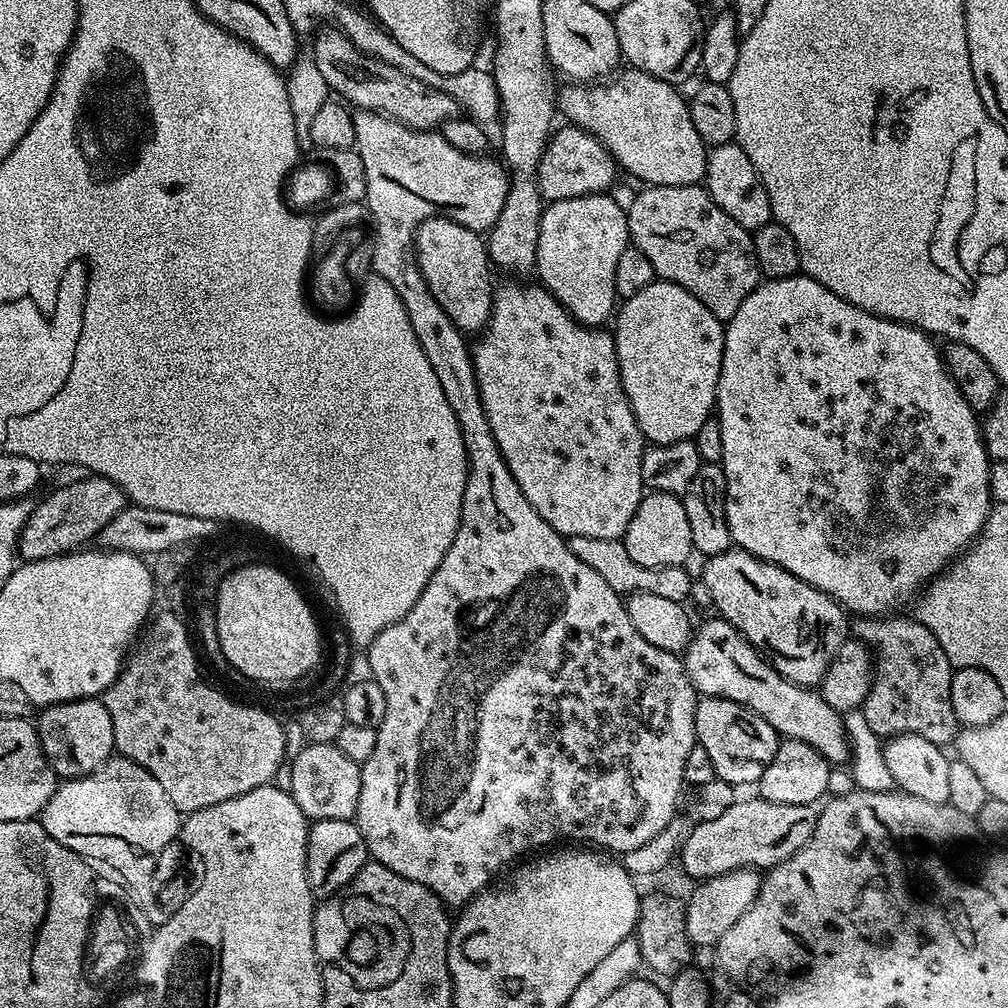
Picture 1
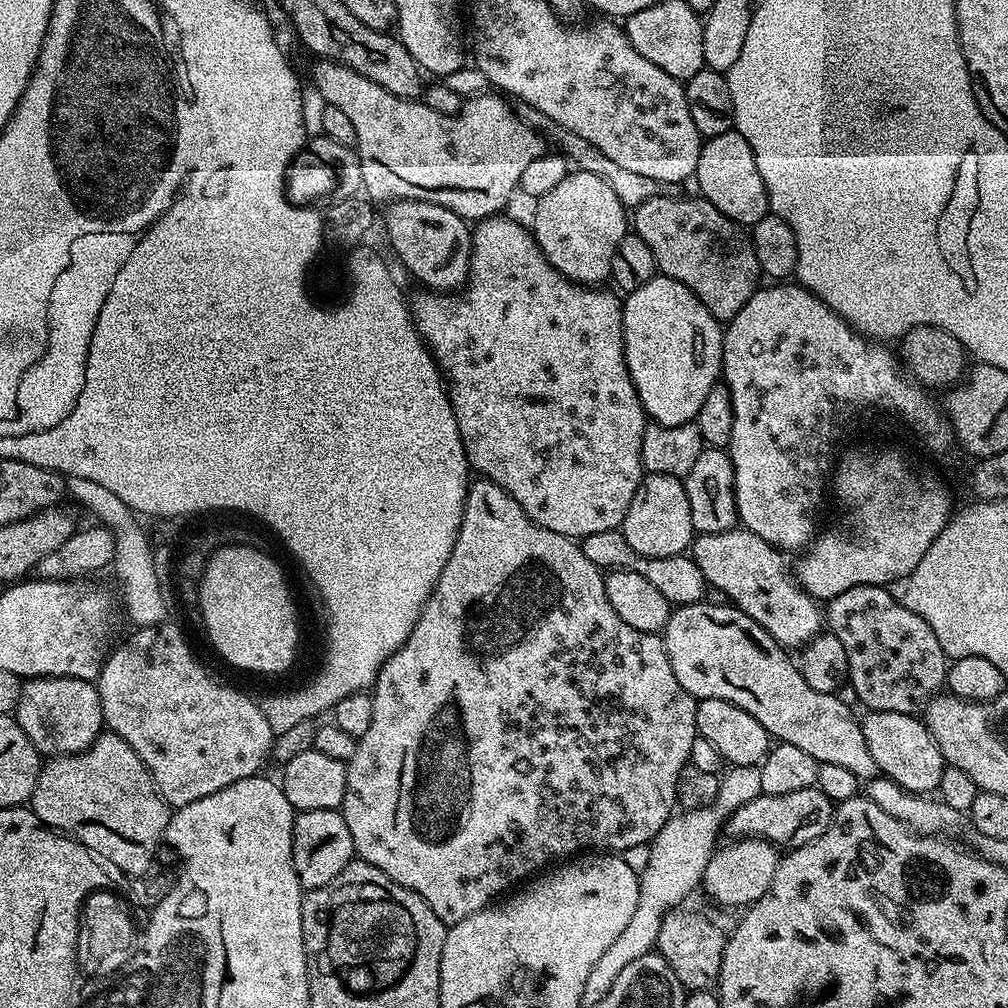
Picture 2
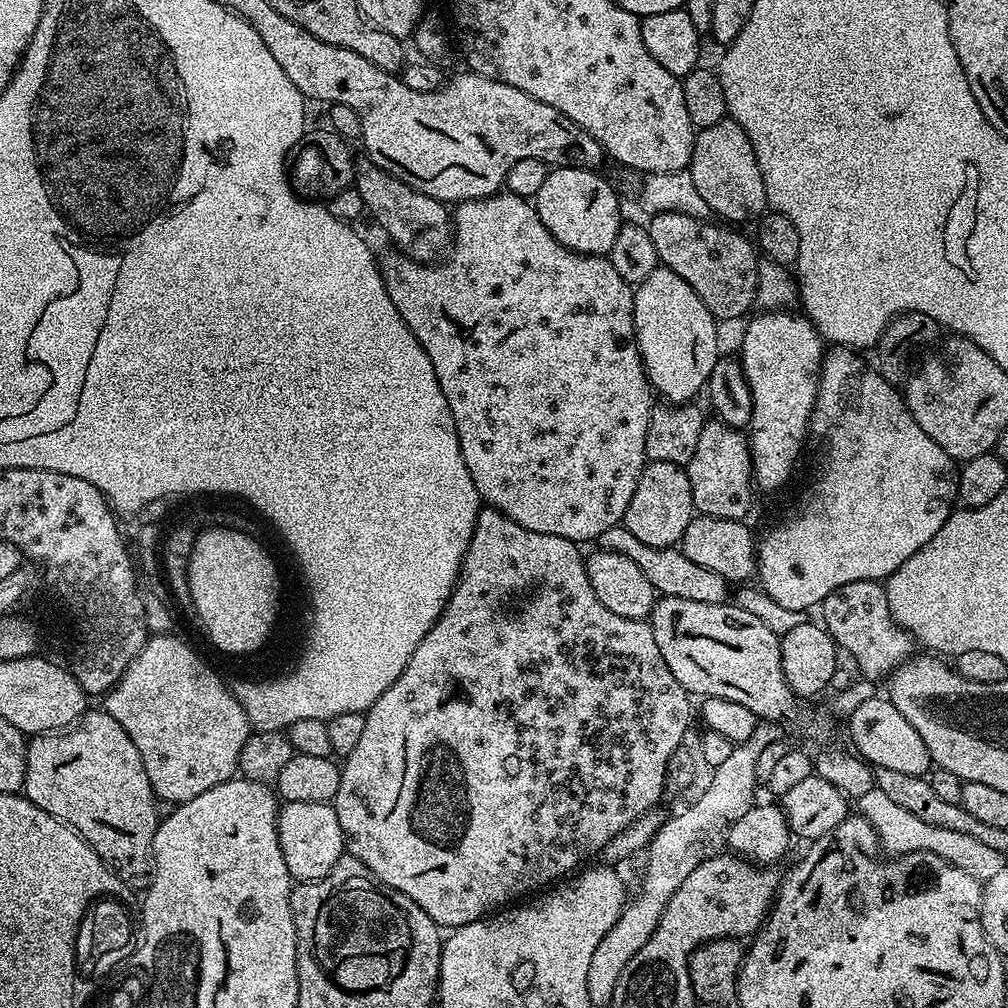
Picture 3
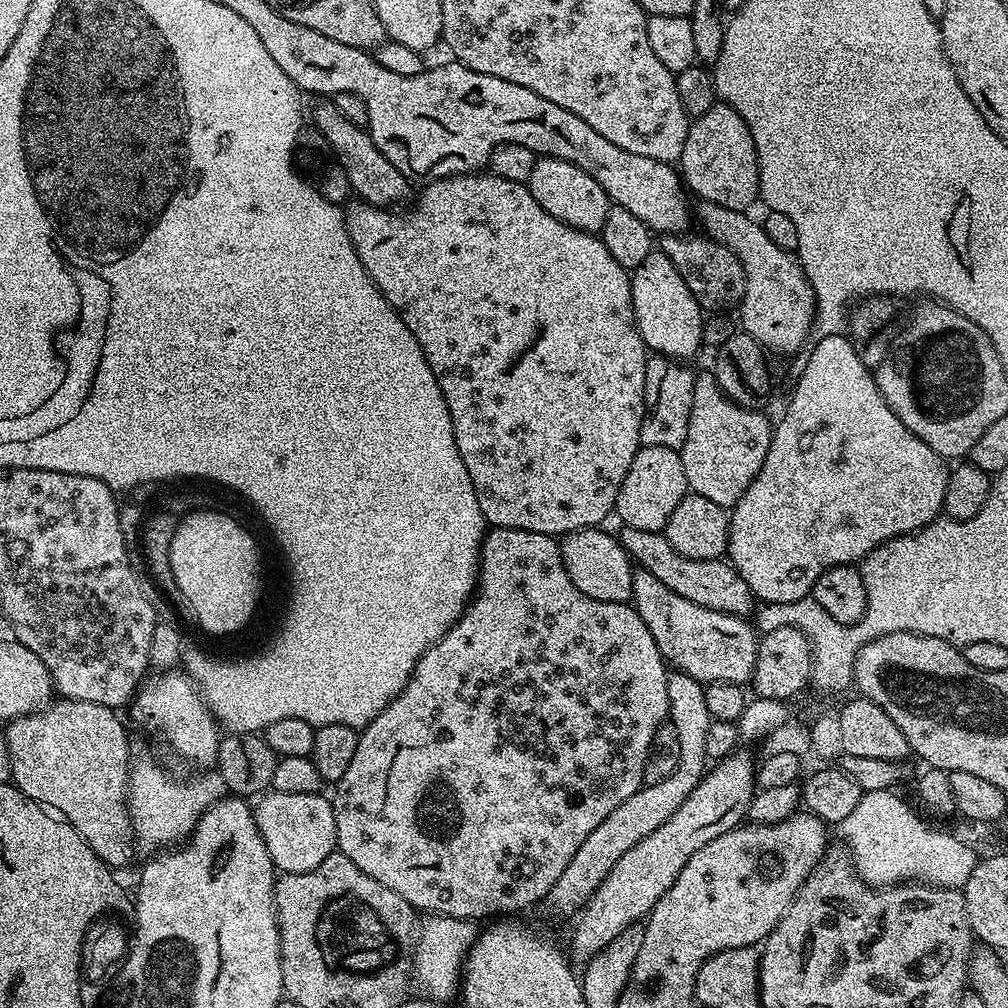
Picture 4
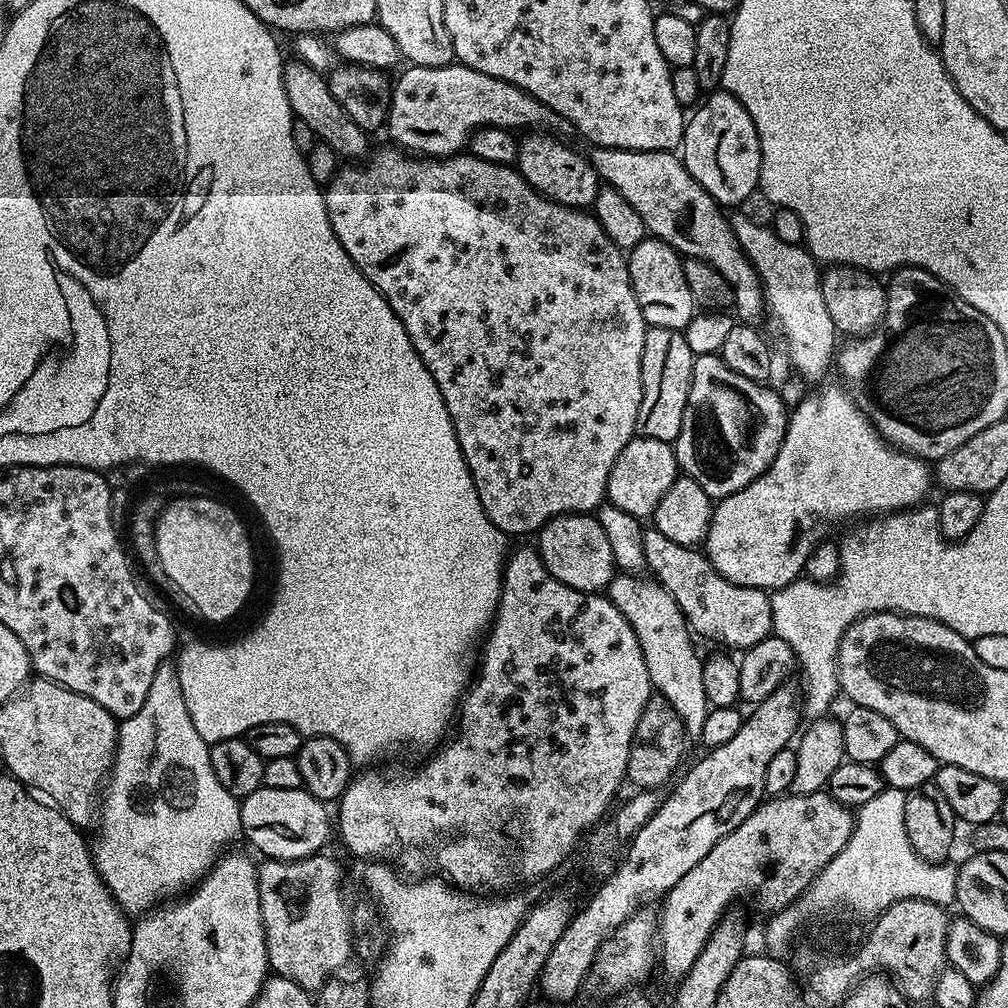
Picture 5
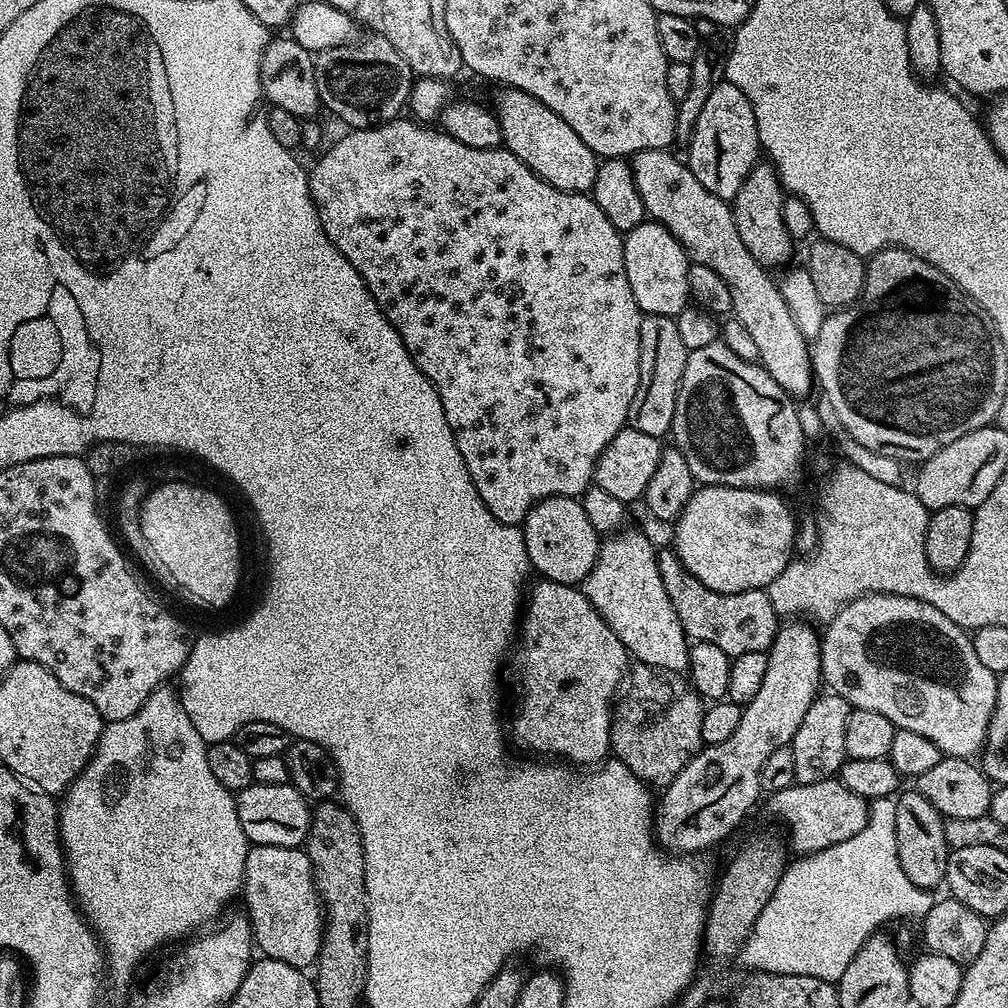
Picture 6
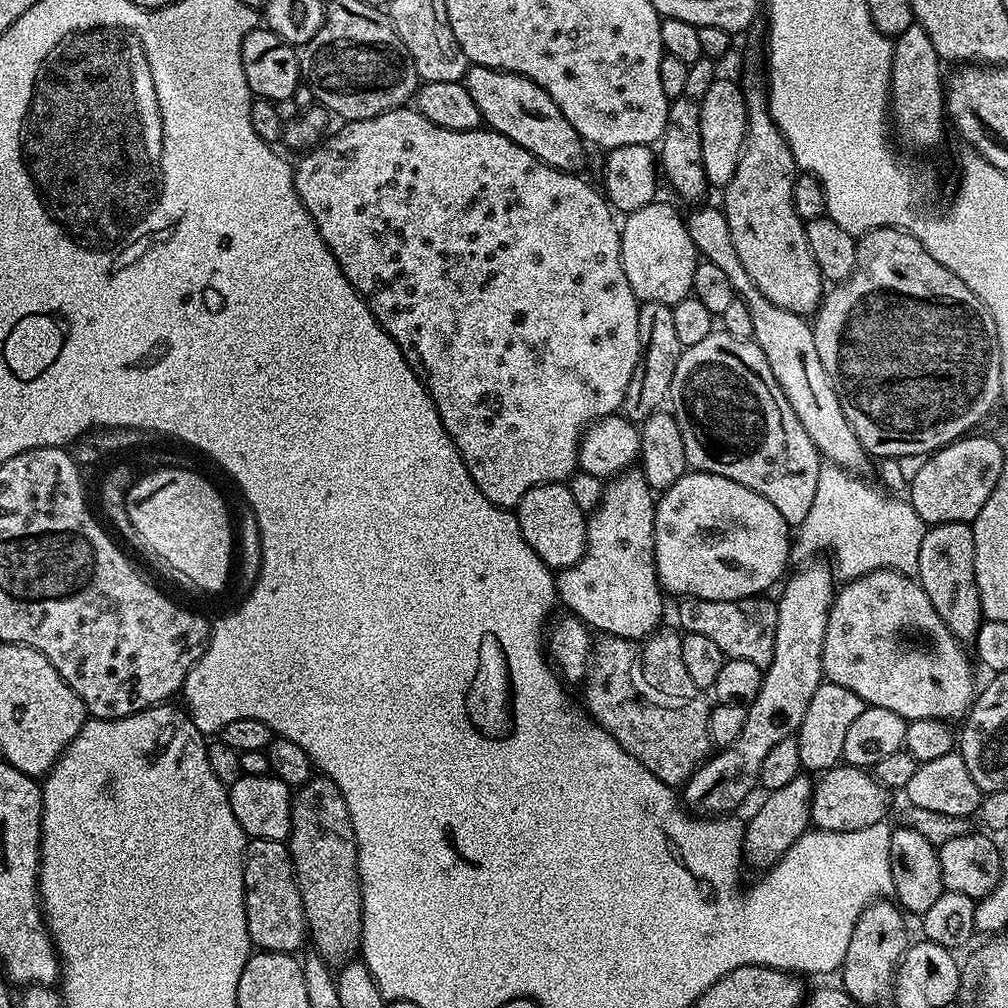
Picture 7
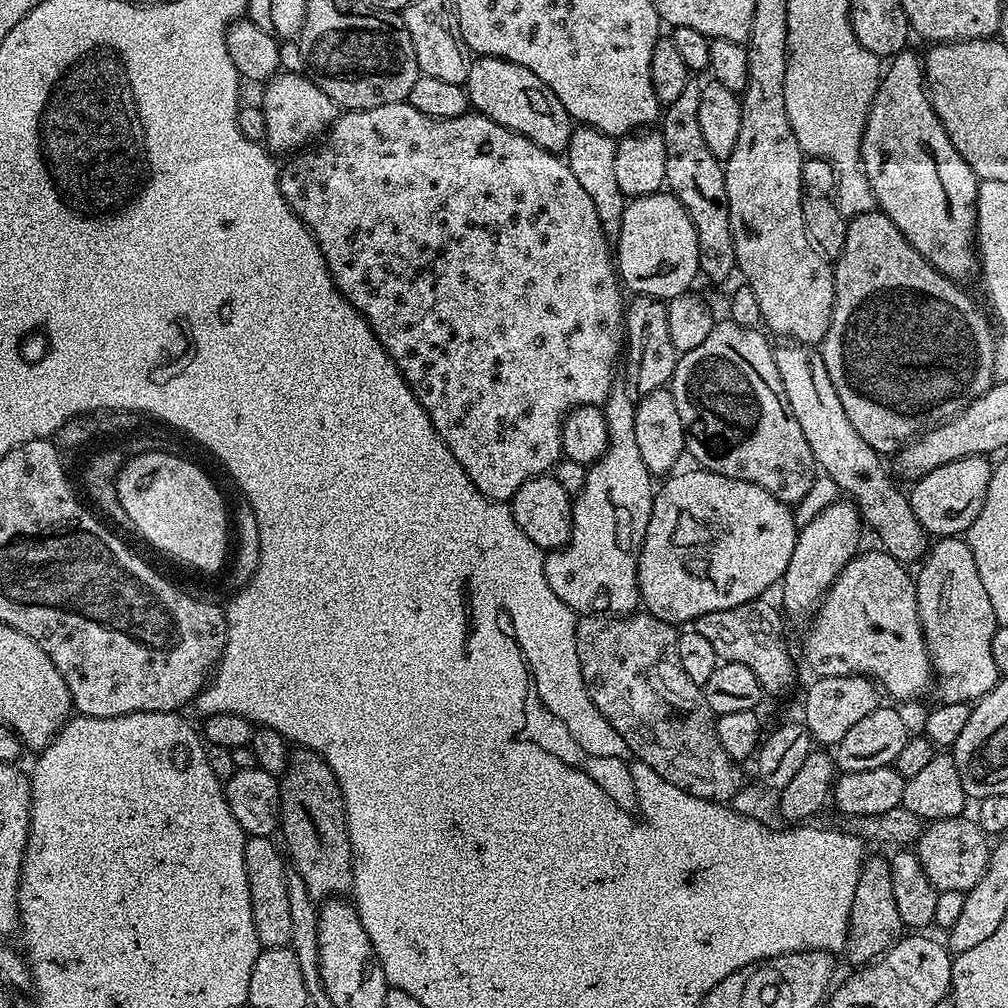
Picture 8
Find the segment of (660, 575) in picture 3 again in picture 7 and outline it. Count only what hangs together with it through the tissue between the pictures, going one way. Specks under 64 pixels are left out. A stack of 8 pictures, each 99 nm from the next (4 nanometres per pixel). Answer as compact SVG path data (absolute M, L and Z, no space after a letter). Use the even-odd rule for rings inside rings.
M763 595L747 596L741 600L697 600L684 598L680 603L680 624L684 632L702 634L718 645L725 657L749 660L761 670L774 658L774 634L778 626L776 605Z

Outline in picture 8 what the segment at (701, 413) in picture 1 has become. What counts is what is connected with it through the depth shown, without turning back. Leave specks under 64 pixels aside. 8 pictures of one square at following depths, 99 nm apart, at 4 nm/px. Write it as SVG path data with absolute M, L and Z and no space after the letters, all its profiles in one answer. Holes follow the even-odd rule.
M667 190L651 192L648 196L637 196L629 199L624 205L620 237L614 244L614 263L618 269L619 279L629 293L637 296L654 296L665 302L676 296L683 296L701 275L700 251L698 250L698 234L694 230L694 222L690 222L690 214L678 202L678 198Z

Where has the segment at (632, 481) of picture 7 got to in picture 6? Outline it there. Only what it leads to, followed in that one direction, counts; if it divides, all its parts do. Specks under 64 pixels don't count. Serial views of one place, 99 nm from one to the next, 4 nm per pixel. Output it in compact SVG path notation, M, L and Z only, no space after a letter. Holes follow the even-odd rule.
M630 528L609 535L601 543L598 558L584 579L582 590L594 610L602 614L606 626L618 634L622 646L626 646L639 663L664 674L687 673L690 641L682 630L682 622L678 622L666 586L662 586L662 574L656 561L657 545L648 541L646 533Z

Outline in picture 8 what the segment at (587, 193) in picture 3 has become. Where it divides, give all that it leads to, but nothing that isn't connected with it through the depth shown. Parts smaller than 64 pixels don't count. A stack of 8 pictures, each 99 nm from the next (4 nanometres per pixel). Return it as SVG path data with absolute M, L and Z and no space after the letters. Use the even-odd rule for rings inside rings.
M497 56L473 59L466 91L469 105L486 118L498 122L498 126L506 126L530 138L530 142L542 146L548 152L560 154L567 149L574 121L566 106L558 102L554 90L550 90L550 86L546 86L538 74L530 74L526 66L518 66Z

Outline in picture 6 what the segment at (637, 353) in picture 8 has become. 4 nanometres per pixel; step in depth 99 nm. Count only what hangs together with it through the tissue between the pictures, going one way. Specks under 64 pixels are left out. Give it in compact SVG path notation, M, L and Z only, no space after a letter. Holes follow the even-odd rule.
M641 315L640 318L640 373L634 402L630 402L628 424L642 434L664 438L672 431L674 406L682 386L682 370L686 370L688 348L682 343L676 317Z

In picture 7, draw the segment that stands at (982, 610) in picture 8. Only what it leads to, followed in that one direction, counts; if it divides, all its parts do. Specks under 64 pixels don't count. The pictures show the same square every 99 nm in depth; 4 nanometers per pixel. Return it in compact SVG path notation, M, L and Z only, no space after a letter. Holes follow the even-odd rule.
M942 522L931 525L924 537L919 537L916 549L916 572L930 606L938 612L942 622L961 642L975 641L982 623L980 595L974 570L974 534L971 523Z

